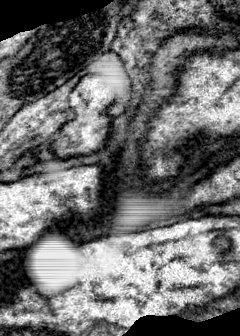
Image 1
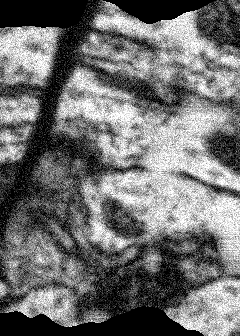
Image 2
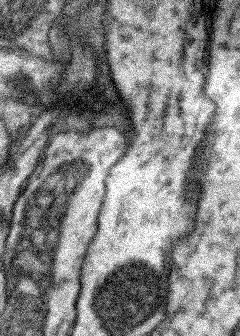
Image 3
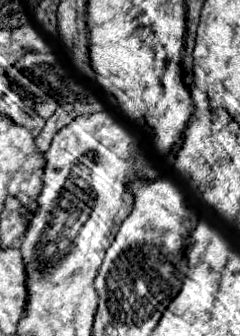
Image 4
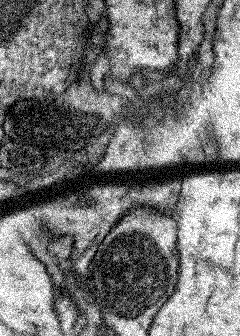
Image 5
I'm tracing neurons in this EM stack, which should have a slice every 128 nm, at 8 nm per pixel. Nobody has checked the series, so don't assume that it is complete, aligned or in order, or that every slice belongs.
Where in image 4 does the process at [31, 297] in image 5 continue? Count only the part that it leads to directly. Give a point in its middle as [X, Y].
[0, 289]

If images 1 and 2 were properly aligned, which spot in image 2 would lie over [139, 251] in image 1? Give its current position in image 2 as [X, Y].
[104, 70]

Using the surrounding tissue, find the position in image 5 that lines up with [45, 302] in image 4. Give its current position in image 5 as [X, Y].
[35, 284]

